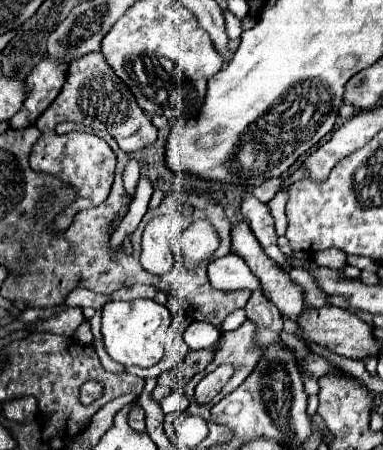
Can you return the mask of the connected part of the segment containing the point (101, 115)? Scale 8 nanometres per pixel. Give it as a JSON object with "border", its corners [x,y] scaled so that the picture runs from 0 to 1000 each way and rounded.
{"border":[[[264,113],[227,118],[222,127],[206,127],[201,136],[185,140],[159,207],[97,264],[91,278],[107,287],[112,304],[123,304],[133,296],[146,296],[144,282],[170,269],[217,273],[222,282],[279,291],[305,313],[305,322],[332,340],[379,331],[410,313],[405,278],[379,256],[379,247],[368,247],[337,193],[295,162],[295,149],[274,136],[274,122]]]}

